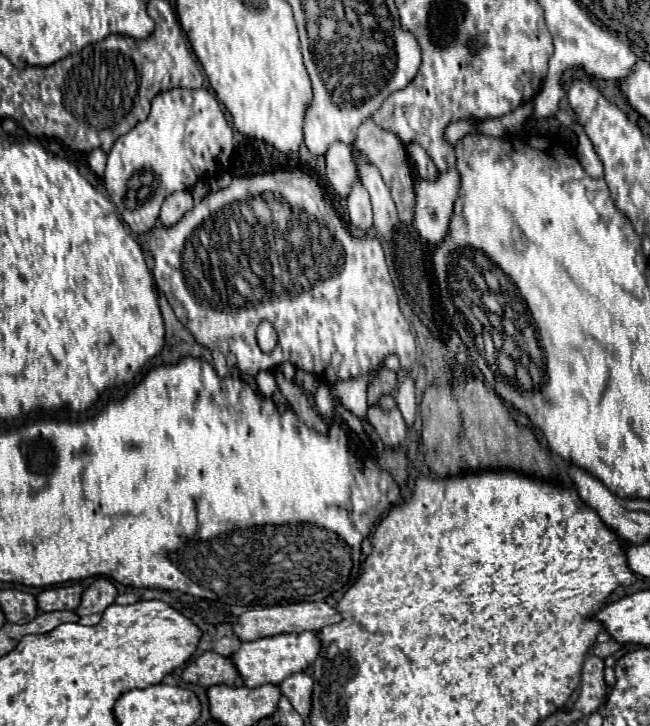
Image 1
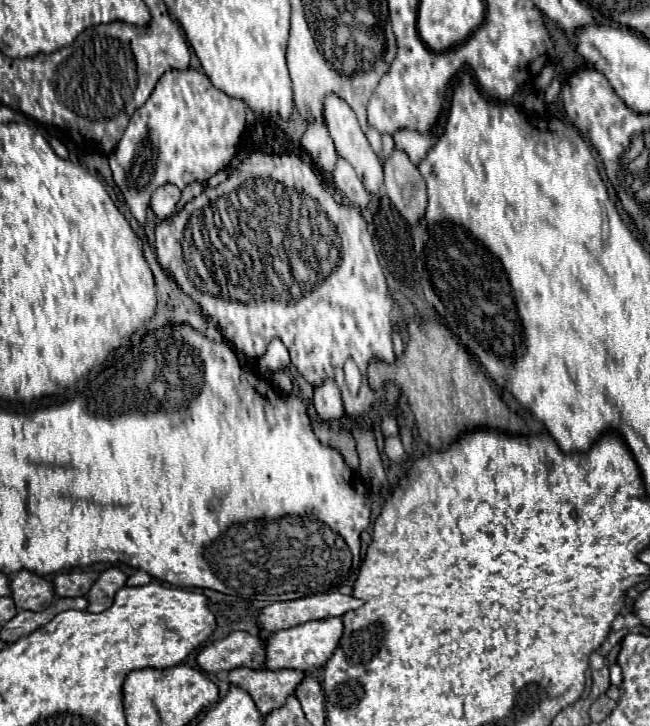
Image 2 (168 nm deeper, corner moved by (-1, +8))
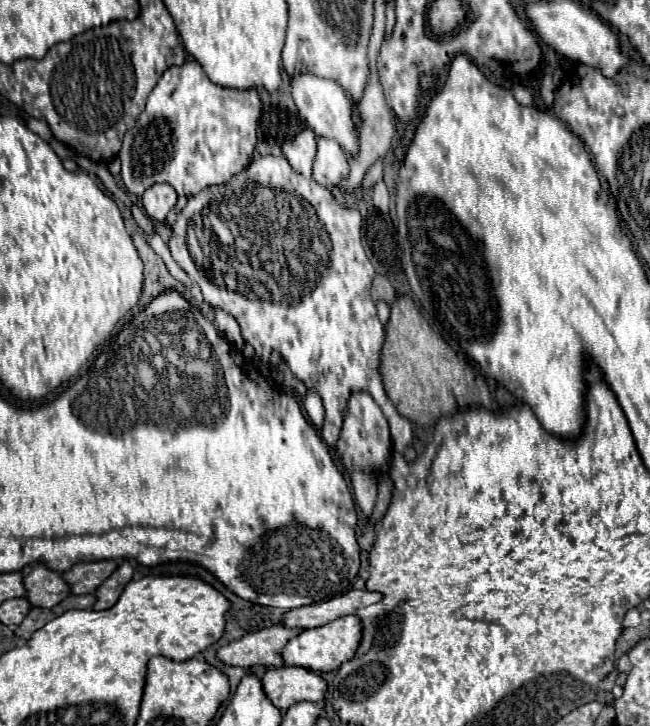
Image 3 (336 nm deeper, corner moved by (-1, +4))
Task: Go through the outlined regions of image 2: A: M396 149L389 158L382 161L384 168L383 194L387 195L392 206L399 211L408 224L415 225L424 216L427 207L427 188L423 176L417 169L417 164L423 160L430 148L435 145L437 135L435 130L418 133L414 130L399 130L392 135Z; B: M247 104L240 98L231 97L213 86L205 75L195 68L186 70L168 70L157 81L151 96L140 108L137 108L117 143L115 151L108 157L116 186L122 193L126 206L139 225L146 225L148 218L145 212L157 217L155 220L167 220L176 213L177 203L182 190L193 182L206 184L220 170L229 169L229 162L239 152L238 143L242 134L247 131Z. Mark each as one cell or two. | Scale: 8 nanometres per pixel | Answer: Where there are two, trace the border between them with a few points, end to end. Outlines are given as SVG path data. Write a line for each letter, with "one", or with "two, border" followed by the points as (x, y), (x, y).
A: two, border (396, 149), (402, 149), (416, 164)
B: two, border (181, 190), (170, 182), (159, 185), (150, 194), (149, 211)

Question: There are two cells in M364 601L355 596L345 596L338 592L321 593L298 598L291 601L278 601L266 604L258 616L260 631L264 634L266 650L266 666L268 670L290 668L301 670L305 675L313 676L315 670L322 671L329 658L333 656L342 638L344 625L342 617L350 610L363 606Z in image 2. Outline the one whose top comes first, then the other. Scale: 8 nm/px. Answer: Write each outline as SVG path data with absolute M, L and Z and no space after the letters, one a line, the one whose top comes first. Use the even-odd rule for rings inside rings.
M330 592L266 604L258 616L260 631L268 635L309 621L343 617L350 610L363 606L363 603L353 595Z
M331 617L321 620L305 622L293 628L278 630L271 634L264 634L266 650L266 666L268 670L290 668L301 670L305 675L313 676L315 670L322 671L329 658L333 656L344 630L342 617Z

